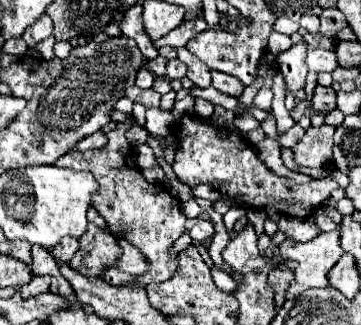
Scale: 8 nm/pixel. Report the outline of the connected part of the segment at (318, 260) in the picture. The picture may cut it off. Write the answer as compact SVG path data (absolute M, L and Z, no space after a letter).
M337 227L329 233L319 233L307 243L285 239L279 245L281 257L297 261L295 279L291 281L285 297L297 297L309 287L329 285L327 273L345 253L339 241L341 241L341 229Z

